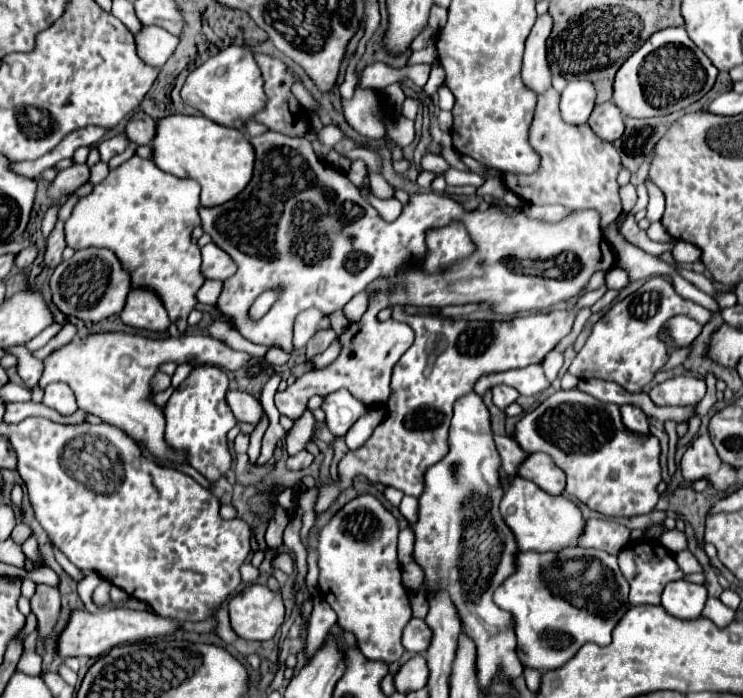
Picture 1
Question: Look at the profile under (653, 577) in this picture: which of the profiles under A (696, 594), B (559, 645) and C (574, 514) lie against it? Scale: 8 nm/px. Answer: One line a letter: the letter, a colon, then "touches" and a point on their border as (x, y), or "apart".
A: touches (664, 588)
B: touches (625, 580)
C: apart

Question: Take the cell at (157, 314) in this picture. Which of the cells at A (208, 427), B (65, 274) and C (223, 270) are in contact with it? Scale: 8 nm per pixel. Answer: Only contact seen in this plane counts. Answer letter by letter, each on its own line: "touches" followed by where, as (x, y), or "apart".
A: apart
B: touches (125, 303)
C: apart

